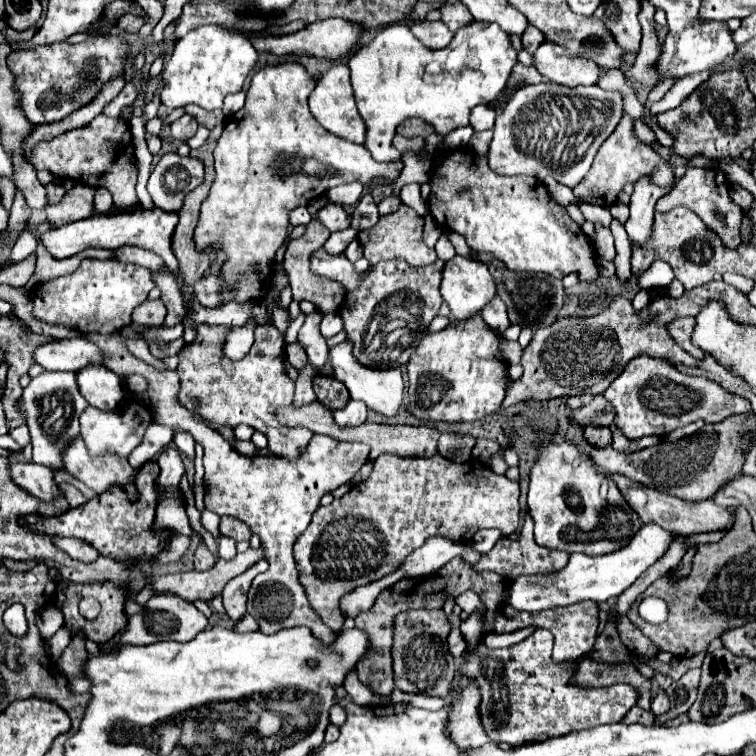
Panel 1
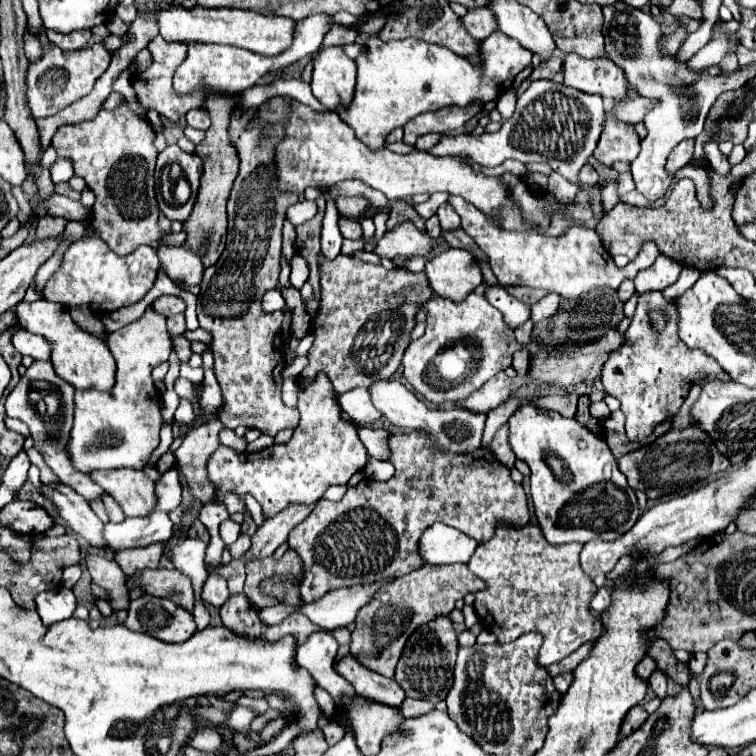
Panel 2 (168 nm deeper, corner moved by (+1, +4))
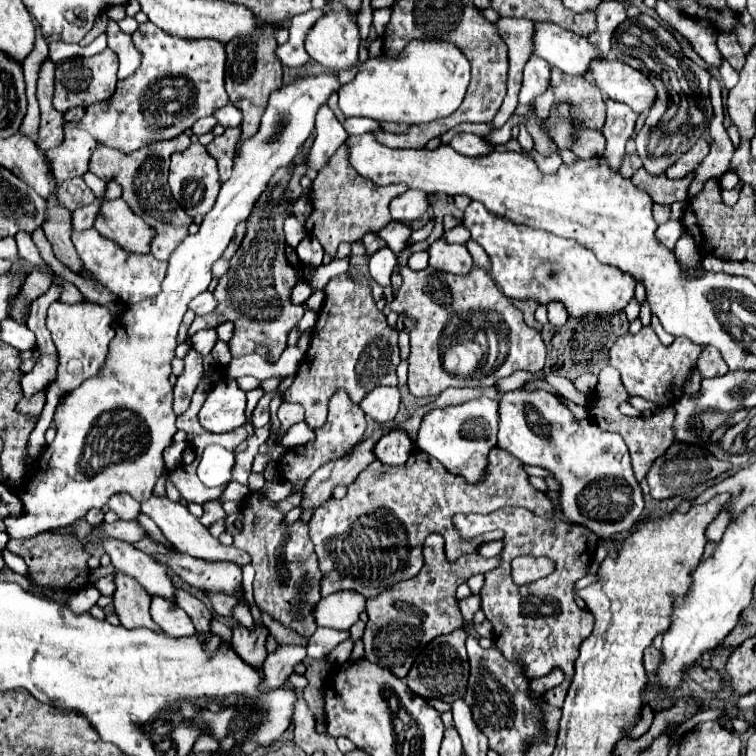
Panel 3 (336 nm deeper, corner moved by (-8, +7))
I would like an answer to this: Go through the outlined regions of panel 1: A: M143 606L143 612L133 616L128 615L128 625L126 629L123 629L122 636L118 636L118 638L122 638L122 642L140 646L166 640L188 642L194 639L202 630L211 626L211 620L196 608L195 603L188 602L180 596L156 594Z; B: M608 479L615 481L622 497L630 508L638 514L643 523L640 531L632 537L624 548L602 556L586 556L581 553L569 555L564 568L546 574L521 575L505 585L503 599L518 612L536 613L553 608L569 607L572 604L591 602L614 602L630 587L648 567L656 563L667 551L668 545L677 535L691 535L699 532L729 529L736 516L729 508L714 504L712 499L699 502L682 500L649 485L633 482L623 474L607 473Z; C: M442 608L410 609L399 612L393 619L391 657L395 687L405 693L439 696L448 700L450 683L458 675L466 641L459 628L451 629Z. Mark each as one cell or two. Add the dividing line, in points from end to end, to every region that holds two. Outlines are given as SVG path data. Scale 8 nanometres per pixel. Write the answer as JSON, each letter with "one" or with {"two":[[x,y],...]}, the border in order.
{"A":"one","B":{"two":[[643,525],[646,523],[656,523],[663,529],[671,531],[676,535]]},"C":{"two":[[451,629],[446,637],[447,648],[458,662]]}}

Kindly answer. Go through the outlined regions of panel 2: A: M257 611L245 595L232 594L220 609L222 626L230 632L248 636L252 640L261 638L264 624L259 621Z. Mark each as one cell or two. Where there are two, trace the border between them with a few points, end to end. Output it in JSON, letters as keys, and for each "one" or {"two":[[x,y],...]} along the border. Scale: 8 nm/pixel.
{"A":"one"}

